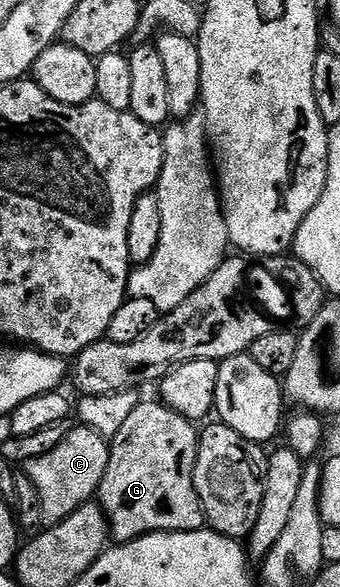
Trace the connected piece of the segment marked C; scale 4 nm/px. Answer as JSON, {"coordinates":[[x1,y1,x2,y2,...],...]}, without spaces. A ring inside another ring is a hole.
{"coordinates":[[75,426,49,454,27,461,25,471,33,486,37,486,44,525,60,524,73,514,73,510,88,503,98,493,101,478,105,478,105,466,109,466,110,453,111,445,107,438,91,428]]}

